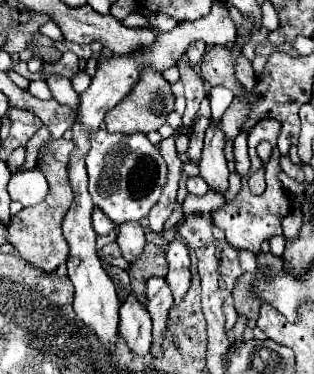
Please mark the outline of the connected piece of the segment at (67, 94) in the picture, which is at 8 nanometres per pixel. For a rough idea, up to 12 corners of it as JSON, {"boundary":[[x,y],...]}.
{"boundary":[[62,75],[46,79],[52,97],[76,111],[80,98],[70,79]]}

